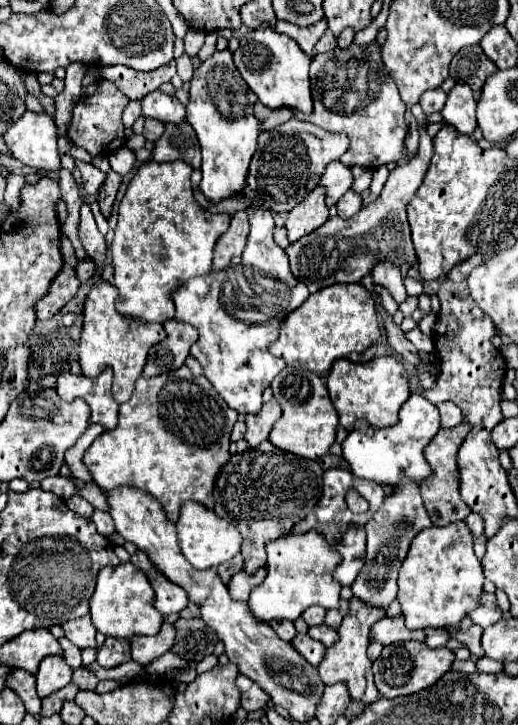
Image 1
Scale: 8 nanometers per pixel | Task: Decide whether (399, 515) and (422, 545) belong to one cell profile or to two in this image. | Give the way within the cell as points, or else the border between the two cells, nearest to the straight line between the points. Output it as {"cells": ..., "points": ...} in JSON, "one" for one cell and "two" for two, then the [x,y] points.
{"cells":"two","points":[[396,600],[398,575],[402,568],[402,563],[409,553],[410,545],[414,537],[418,536],[418,533],[431,527],[433,524]]}

